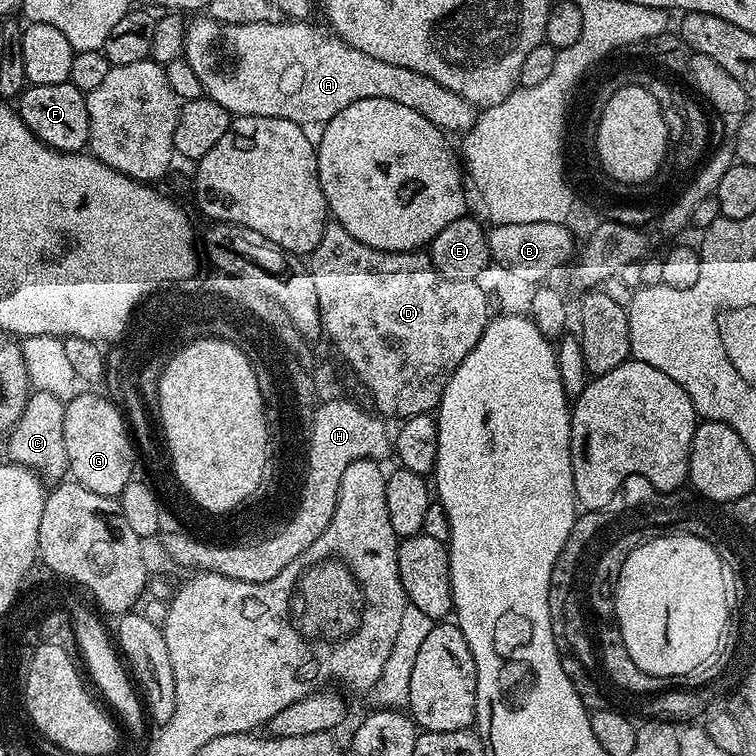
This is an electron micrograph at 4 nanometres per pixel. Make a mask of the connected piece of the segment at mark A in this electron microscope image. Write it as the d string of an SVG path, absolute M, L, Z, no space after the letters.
M204 14L187 25L186 46L183 59L190 62L194 74L202 81L204 96L218 102L229 114L236 116L269 116L282 118L301 126L323 126L333 120L340 111L362 98L386 98L398 102L398 106L410 106L418 110L435 128L445 134L468 133L476 125L478 109L462 94L446 90L434 78L418 74L418 70L406 70L406 66L394 66L394 62L382 62L382 58L370 58L354 46L350 46L331 30L323 32L308 24L312 22L281 22L279 24L223 24Z

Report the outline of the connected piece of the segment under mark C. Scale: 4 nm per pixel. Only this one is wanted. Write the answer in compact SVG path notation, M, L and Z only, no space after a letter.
M33 391L28 397L28 405L22 412L22 418L18 418L11 432L7 433L7 459L11 463L20 464L23 468L31 468L45 481L63 481L70 472L64 441L65 407L65 401L54 398L54 394Z

